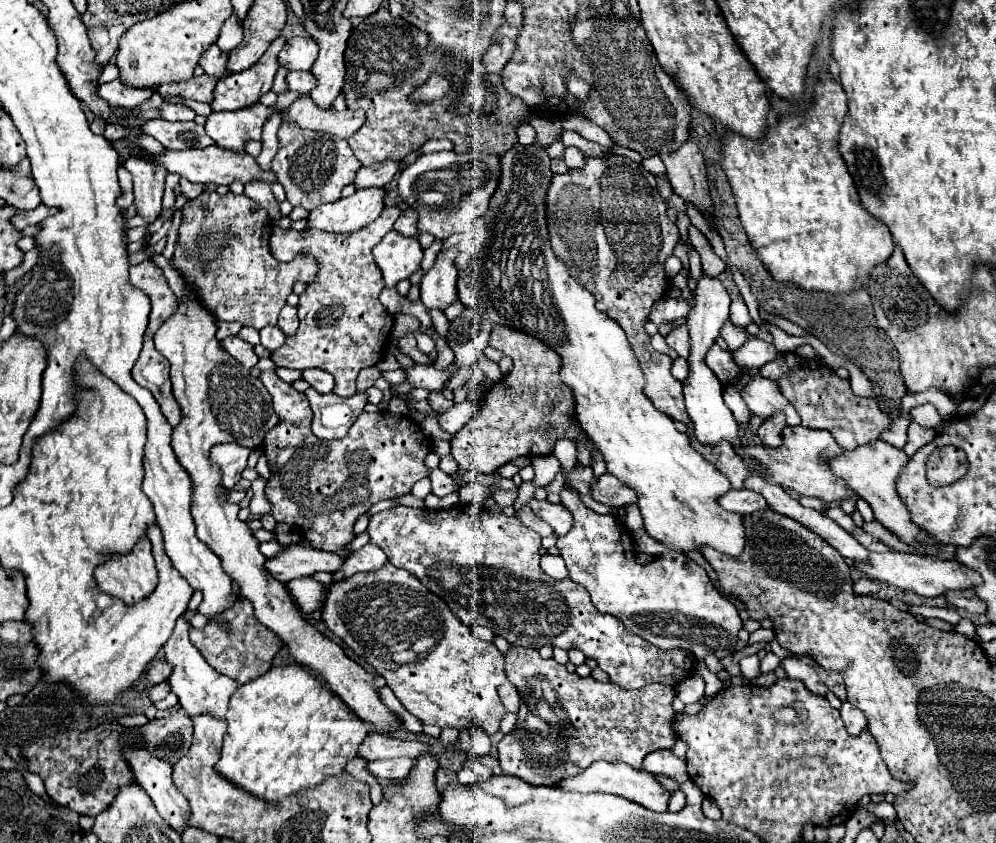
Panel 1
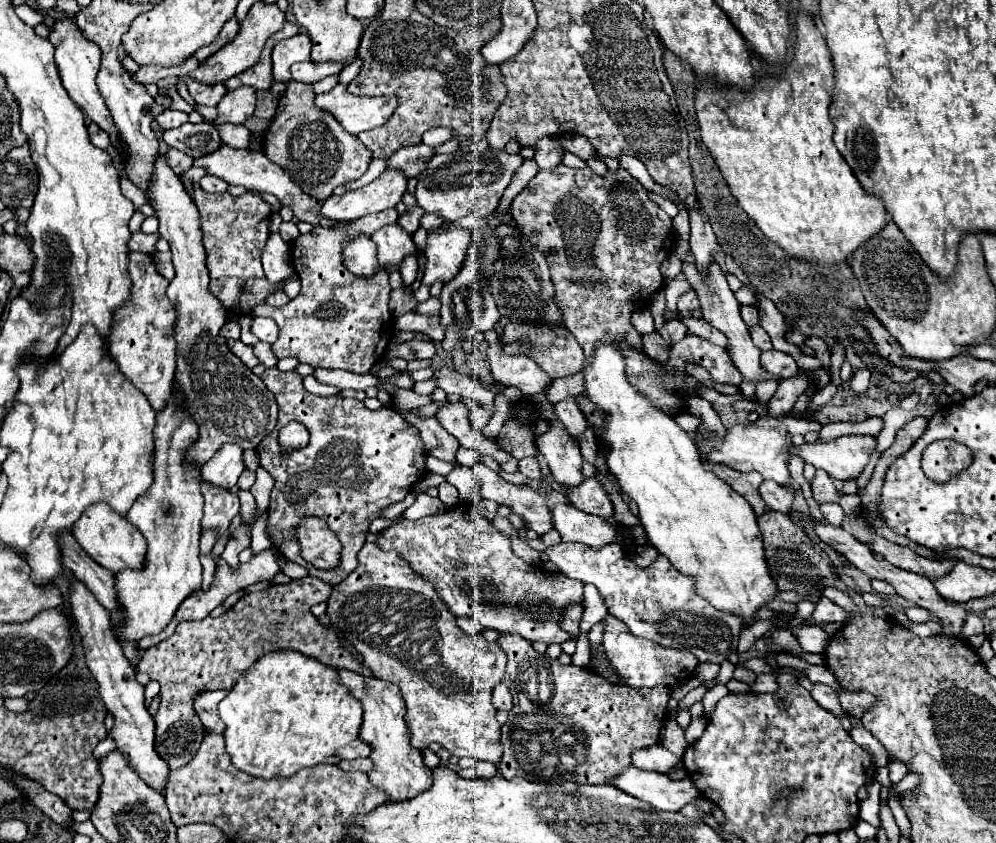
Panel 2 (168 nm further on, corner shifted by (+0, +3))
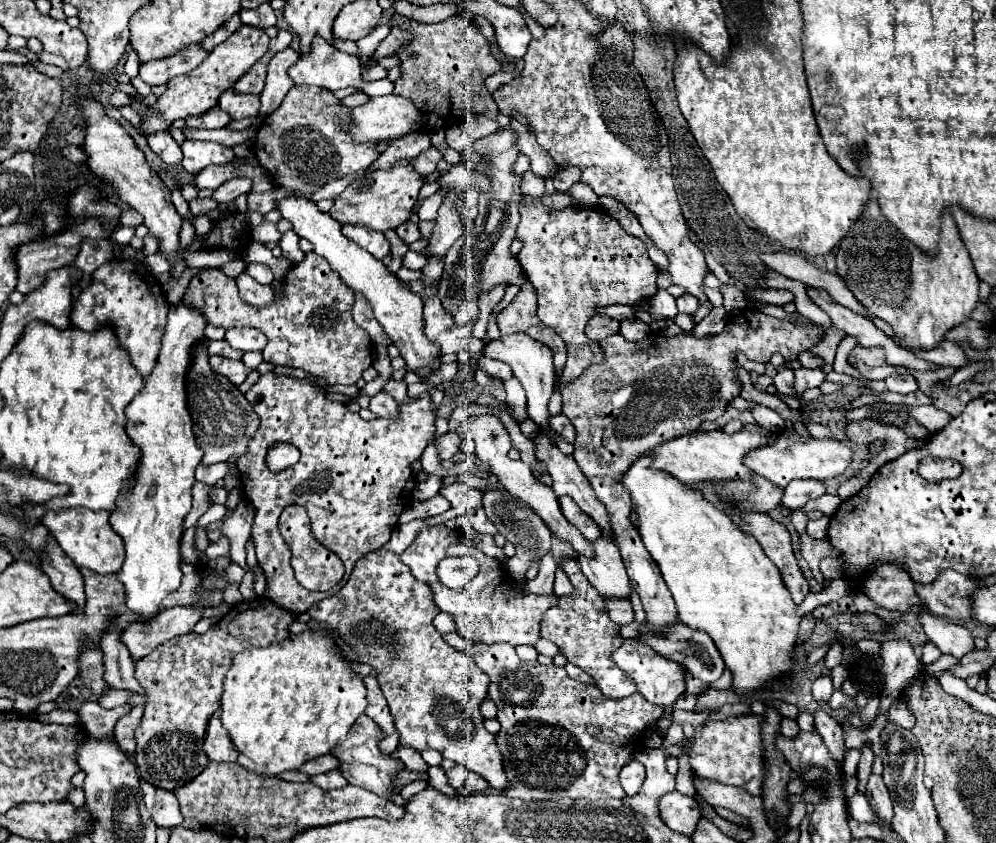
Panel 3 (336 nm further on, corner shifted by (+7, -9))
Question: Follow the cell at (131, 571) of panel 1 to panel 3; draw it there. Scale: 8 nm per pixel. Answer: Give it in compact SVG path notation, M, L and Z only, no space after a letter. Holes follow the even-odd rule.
M69 508L69 510L59 510L59 512L45 512L45 518L41 520L43 526L49 528L49 532L57 538L59 546L63 552L75 562L79 568L89 568L97 574L113 574L121 570L123 564L123 540L113 532L109 524L109 512L107 510L89 510L89 508Z

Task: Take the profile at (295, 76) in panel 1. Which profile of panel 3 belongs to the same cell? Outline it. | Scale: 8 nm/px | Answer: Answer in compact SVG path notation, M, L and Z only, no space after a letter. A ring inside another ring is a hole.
M315 36L311 50L309 50L307 54L301 54L299 60L289 68L289 76L293 78L295 84L319 86L319 88L327 88L327 90L331 90L331 92L335 92L335 90L339 90L339 88L347 88L347 86L353 86L353 88L357 88L357 90L363 90L365 94L371 94L371 96L391 94L391 92L393 92L393 82L391 82L391 80L363 82L359 58L337 50L337 48L335 48L333 44L329 44L327 40L321 40L321 36ZM385 84L387 84L387 88L385 88Z

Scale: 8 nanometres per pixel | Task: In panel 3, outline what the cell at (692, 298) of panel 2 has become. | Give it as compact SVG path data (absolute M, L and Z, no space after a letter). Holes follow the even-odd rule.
M683 294L681 298L677 298L677 308L679 308L679 312L695 314L697 306L699 306L699 300L697 300L695 296L691 296L691 294Z

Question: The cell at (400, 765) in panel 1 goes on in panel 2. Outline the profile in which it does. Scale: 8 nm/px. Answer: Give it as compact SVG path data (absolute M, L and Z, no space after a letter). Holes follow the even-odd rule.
M356 758L356 760L342 760L338 764L340 768L344 768L346 772L350 770L360 770L360 772L370 772L374 768L374 762L370 758Z

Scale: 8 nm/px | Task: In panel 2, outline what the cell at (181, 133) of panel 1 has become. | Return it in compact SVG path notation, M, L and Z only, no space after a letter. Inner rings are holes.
M186 122L180 128L164 130L162 140L168 146L172 146L192 158L214 152L222 144L218 130L210 122L200 122L200 124Z

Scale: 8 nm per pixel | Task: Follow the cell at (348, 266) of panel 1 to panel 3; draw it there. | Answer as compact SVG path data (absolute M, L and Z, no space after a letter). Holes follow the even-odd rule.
M309 252L303 262L293 264L289 268L289 272L283 278L283 296L273 296L273 302L269 306L251 306L245 300L241 300L235 280L227 278L219 268L207 268L201 274L197 274L191 280L183 300L189 306L201 310L209 324L223 328L241 328L241 326L259 328L267 336L267 346L263 348L265 362L301 368L313 376L327 378L329 384L355 384L361 378L361 372L369 368L373 362L371 338L361 326L353 322L351 316L351 308L355 302L353 290L337 276L337 272L329 268L327 260L317 256L315 252Z

